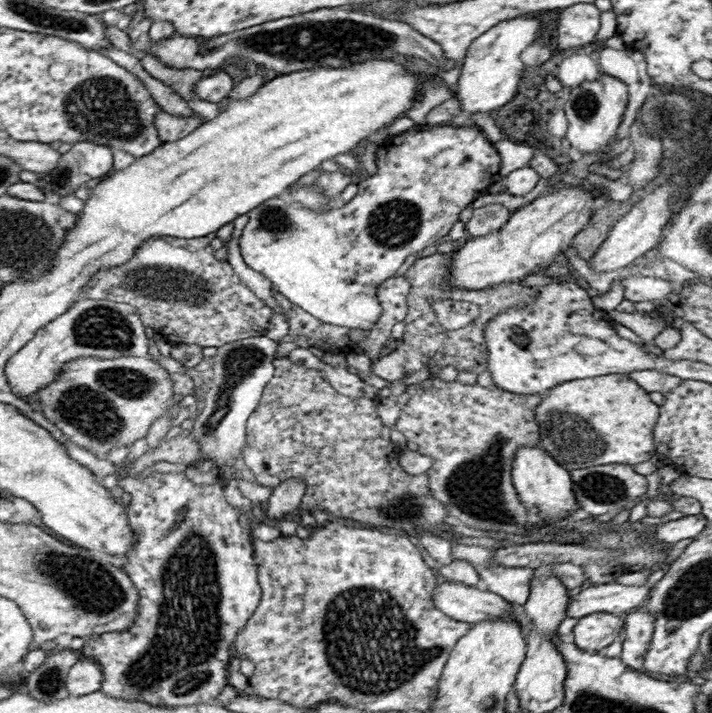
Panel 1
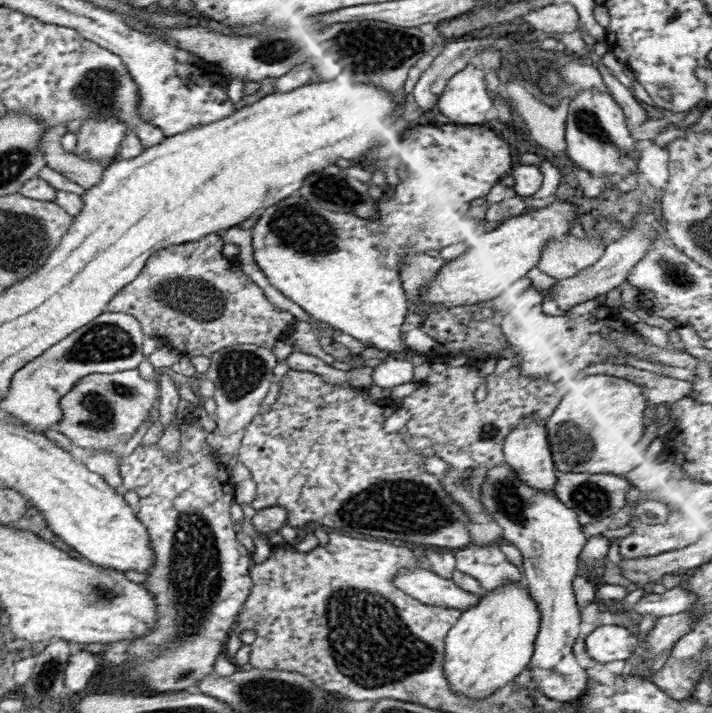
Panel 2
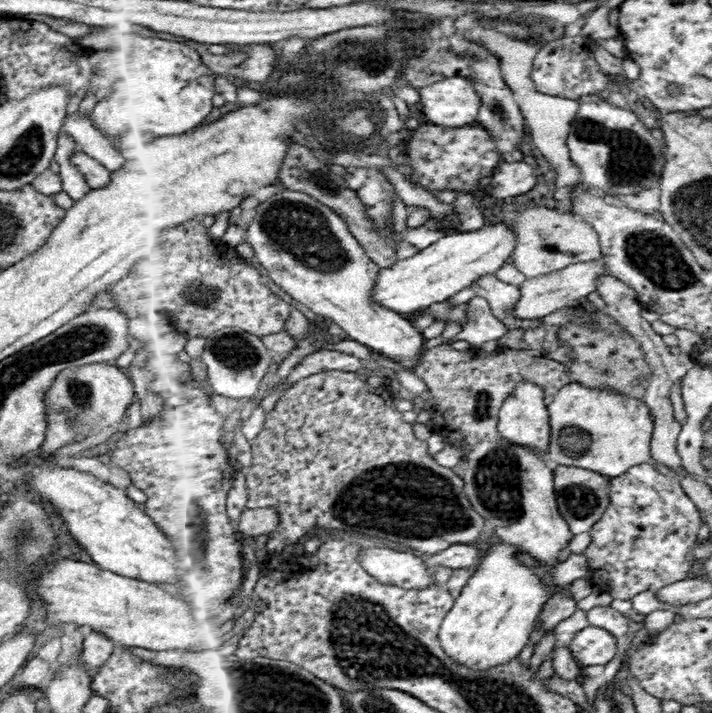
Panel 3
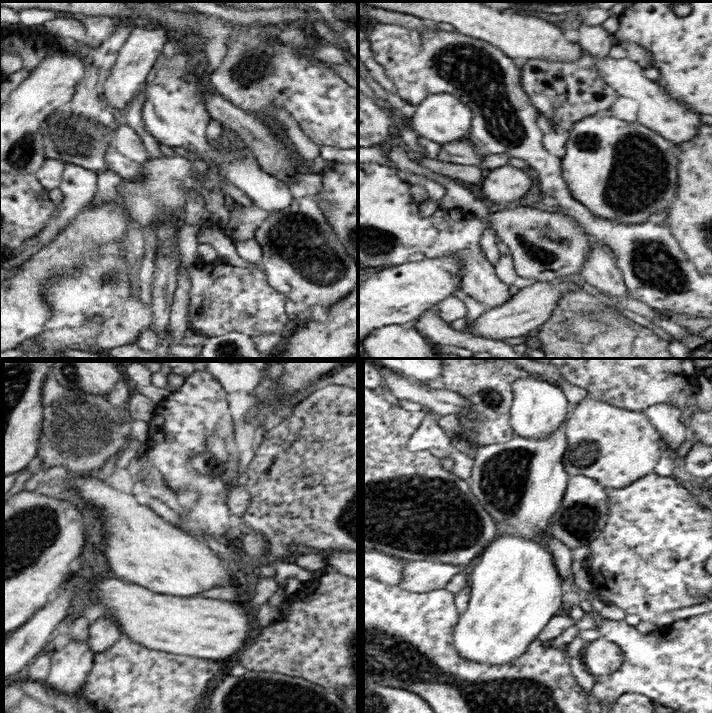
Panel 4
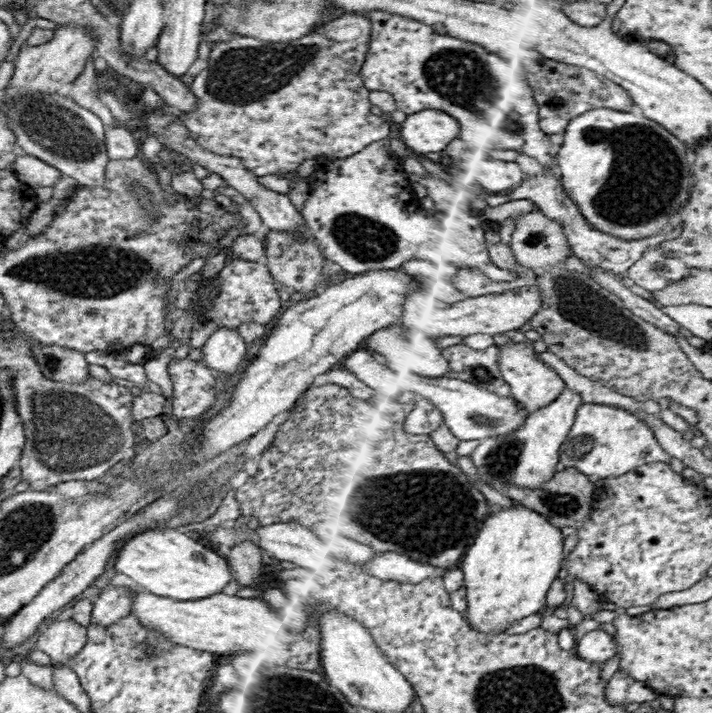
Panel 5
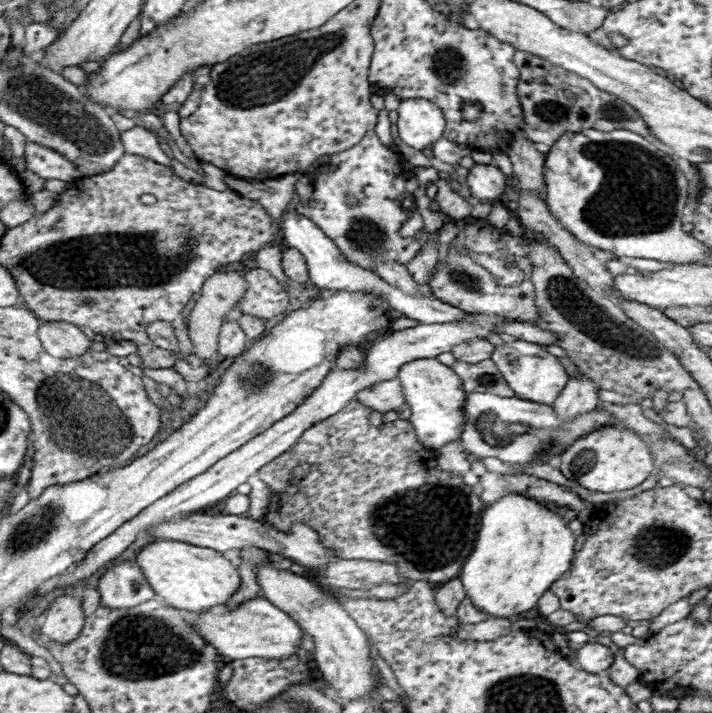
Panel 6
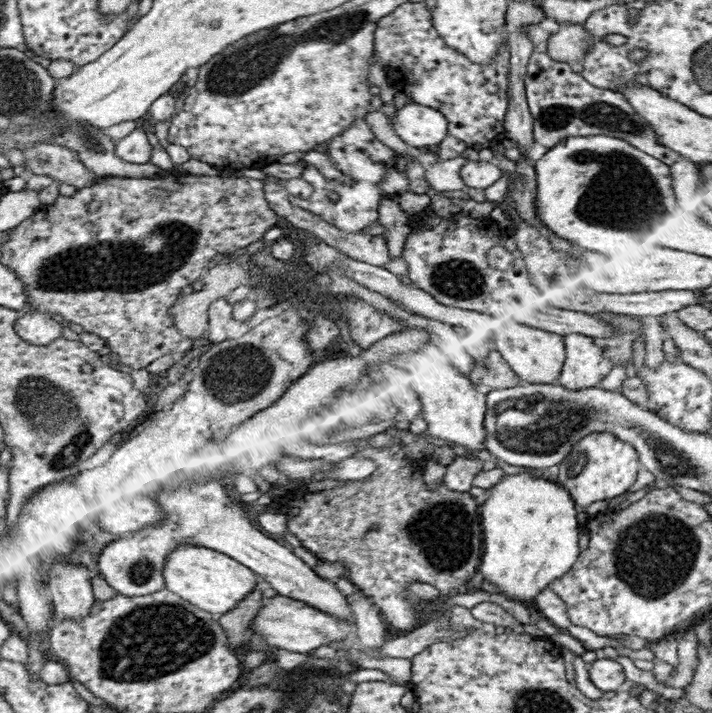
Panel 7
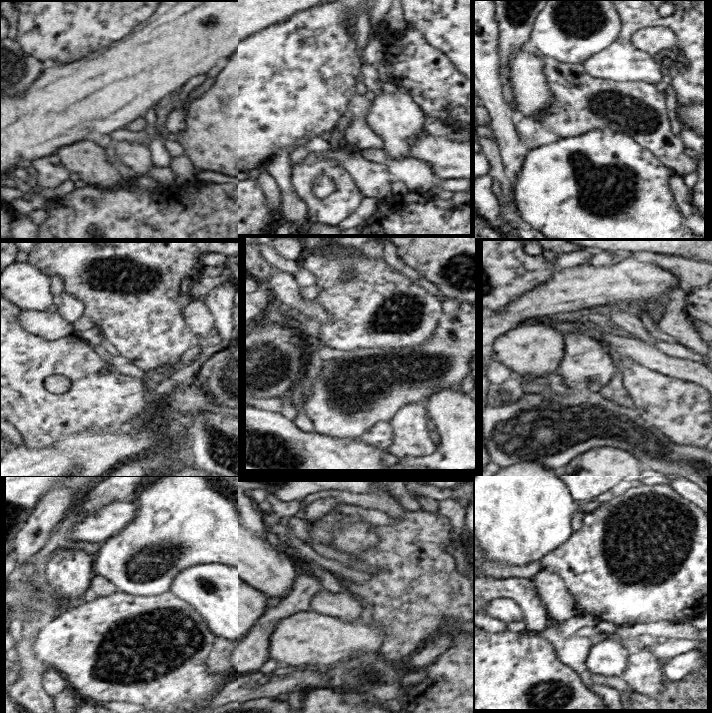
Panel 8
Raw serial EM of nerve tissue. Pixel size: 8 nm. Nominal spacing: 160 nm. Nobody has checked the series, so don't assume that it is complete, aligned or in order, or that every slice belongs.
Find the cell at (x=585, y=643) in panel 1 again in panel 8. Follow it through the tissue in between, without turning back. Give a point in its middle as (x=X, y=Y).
(x=607, y=657)

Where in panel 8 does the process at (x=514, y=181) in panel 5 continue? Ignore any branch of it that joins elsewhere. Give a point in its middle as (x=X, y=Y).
(x=448, y=159)

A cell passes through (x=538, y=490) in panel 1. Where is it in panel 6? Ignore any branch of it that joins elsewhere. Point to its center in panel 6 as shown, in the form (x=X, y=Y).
(x=533, y=374)

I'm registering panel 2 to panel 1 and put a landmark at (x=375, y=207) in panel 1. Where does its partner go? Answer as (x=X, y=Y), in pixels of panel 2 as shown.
(x=400, y=208)

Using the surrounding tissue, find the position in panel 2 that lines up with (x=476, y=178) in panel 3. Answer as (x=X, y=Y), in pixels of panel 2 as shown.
(x=482, y=180)

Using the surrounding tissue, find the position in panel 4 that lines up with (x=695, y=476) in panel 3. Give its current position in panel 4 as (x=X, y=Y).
(x=704, y=484)

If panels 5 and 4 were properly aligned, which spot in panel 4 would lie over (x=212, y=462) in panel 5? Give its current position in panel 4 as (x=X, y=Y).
(x=218, y=460)

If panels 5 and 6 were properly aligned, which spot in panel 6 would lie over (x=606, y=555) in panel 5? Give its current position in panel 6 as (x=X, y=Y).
(x=604, y=566)

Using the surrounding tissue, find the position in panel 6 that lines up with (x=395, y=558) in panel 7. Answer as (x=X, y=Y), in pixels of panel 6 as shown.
(x=385, y=564)

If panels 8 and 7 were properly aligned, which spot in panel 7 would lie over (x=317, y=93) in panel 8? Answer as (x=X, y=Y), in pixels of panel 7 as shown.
(x=312, y=96)

